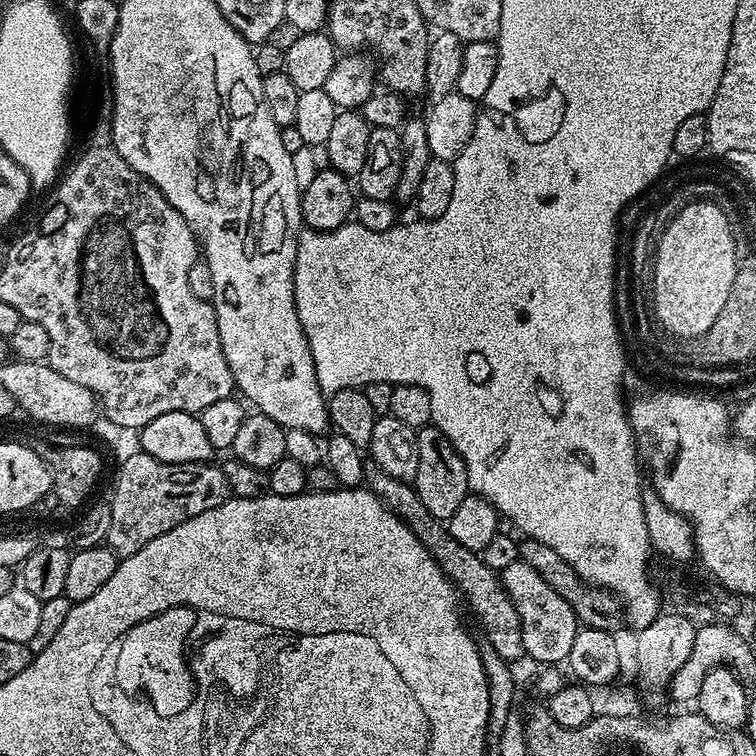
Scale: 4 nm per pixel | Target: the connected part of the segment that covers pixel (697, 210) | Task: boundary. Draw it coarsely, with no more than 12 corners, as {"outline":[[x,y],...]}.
{"outline":[[692,207],[661,245],[656,298],[674,332],[702,332],[728,294],[732,242]]}

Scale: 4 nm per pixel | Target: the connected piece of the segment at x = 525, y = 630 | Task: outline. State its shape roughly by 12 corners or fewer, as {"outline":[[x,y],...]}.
{"outline":[[524,560],[499,573],[522,622],[522,652],[560,666],[578,621]]}

